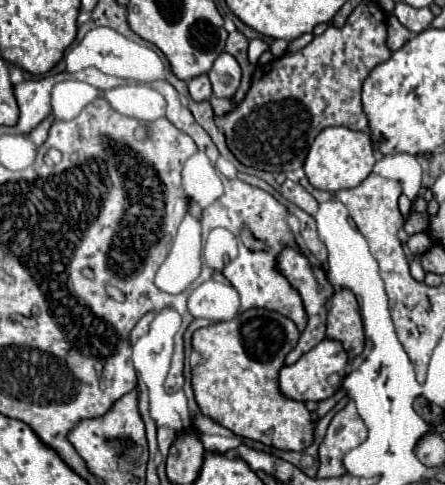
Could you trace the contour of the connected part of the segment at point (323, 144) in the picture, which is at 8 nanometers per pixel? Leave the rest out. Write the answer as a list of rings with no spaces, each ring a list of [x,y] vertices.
[[[333,126],[325,128],[309,148],[307,160],[305,160],[305,174],[311,182],[313,188],[327,190],[327,192],[337,192],[341,188],[353,188],[367,174],[371,174],[375,166],[375,154],[373,154],[373,142],[367,132],[355,132],[345,126]]]

